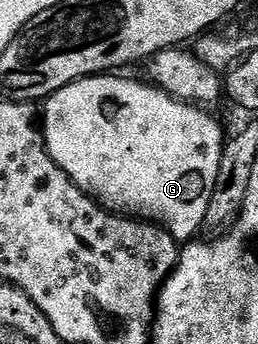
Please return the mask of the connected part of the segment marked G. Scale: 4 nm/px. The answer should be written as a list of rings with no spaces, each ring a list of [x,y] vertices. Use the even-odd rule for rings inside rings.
[[[125,74],[88,76],[63,86],[44,101],[45,145],[54,162],[102,208],[166,228],[179,242],[189,242],[205,228],[211,190],[219,178],[219,162],[227,132],[204,107],[176,100],[152,83],[128,80]]]

